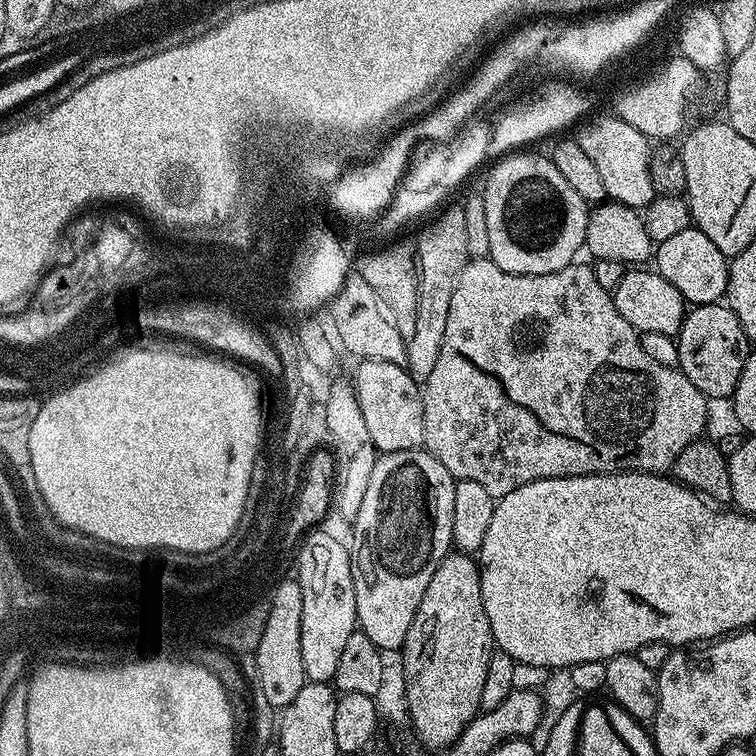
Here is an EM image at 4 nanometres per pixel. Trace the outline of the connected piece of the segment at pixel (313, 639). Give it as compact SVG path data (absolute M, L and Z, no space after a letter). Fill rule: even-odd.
M313 531L299 545L298 563L294 568L295 579L310 582L310 586L300 586L302 592L310 592L310 602L302 602L302 670L305 681L327 684L338 670L338 661L350 634L358 630L356 623L356 599L354 598L353 557L344 549L340 540L335 540L328 532ZM300 564L308 564L304 570Z

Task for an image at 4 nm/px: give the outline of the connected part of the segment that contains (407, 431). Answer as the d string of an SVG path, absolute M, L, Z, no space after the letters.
M360 360L357 363L356 377L350 380L356 389L358 407L362 410L362 418L366 422L371 440L374 441L377 453L397 452L418 448L424 442L424 398L421 385L409 374L407 367L394 362L378 362L377 360Z

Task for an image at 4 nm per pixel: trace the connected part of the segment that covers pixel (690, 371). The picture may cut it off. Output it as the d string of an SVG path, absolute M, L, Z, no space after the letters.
M724 302L695 305L685 315L676 345L680 372L686 374L709 401L727 401L738 386L738 378L742 378L742 366L746 366L750 351L750 341L734 310Z

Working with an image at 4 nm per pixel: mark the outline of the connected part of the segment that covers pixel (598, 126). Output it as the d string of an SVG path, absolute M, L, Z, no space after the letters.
M616 114L604 116L601 120L589 119L575 137L578 146L594 161L602 182L606 185L608 200L625 204L637 210L647 209L656 199L654 182L651 181L651 160L653 145L650 140L630 126L629 122L620 120Z

